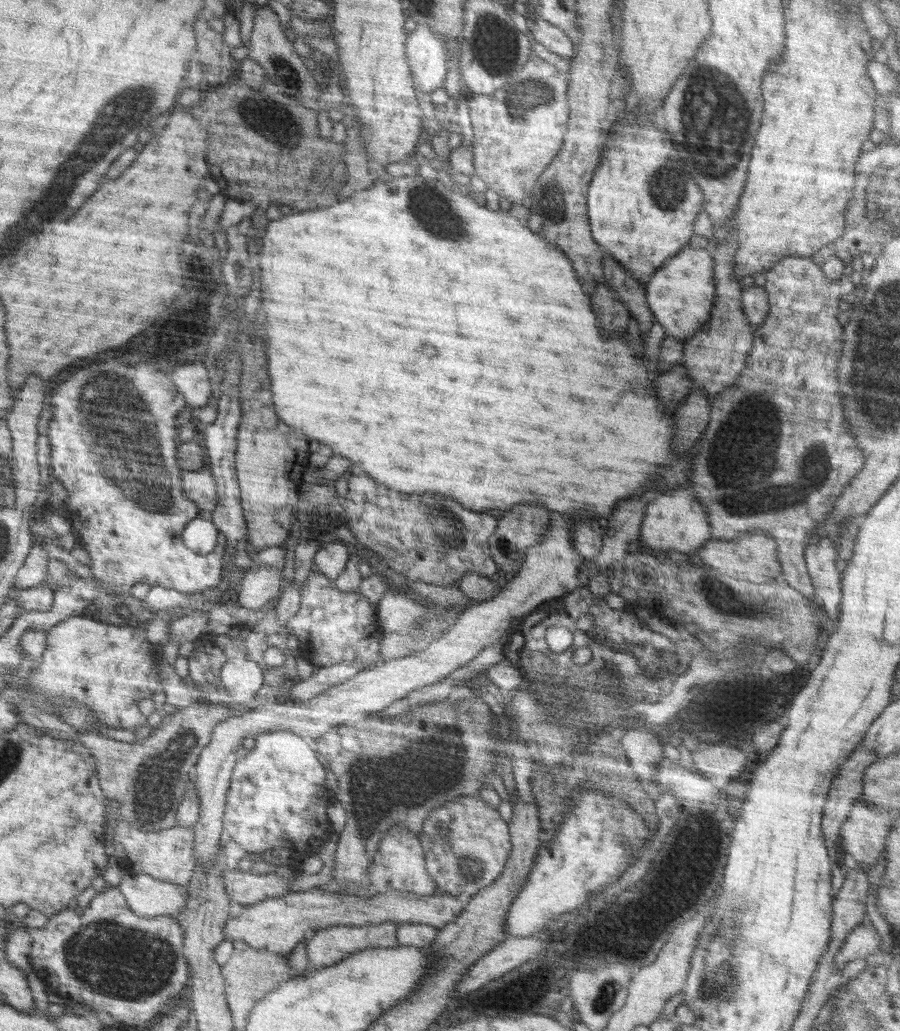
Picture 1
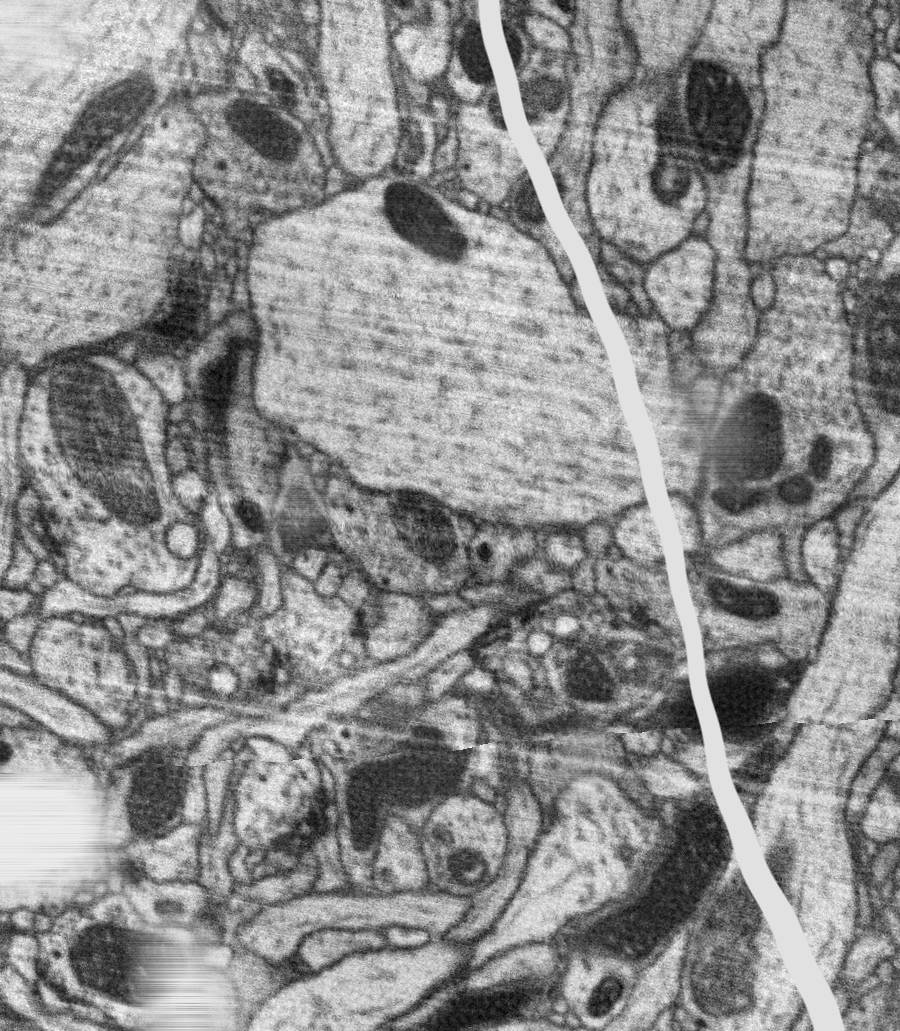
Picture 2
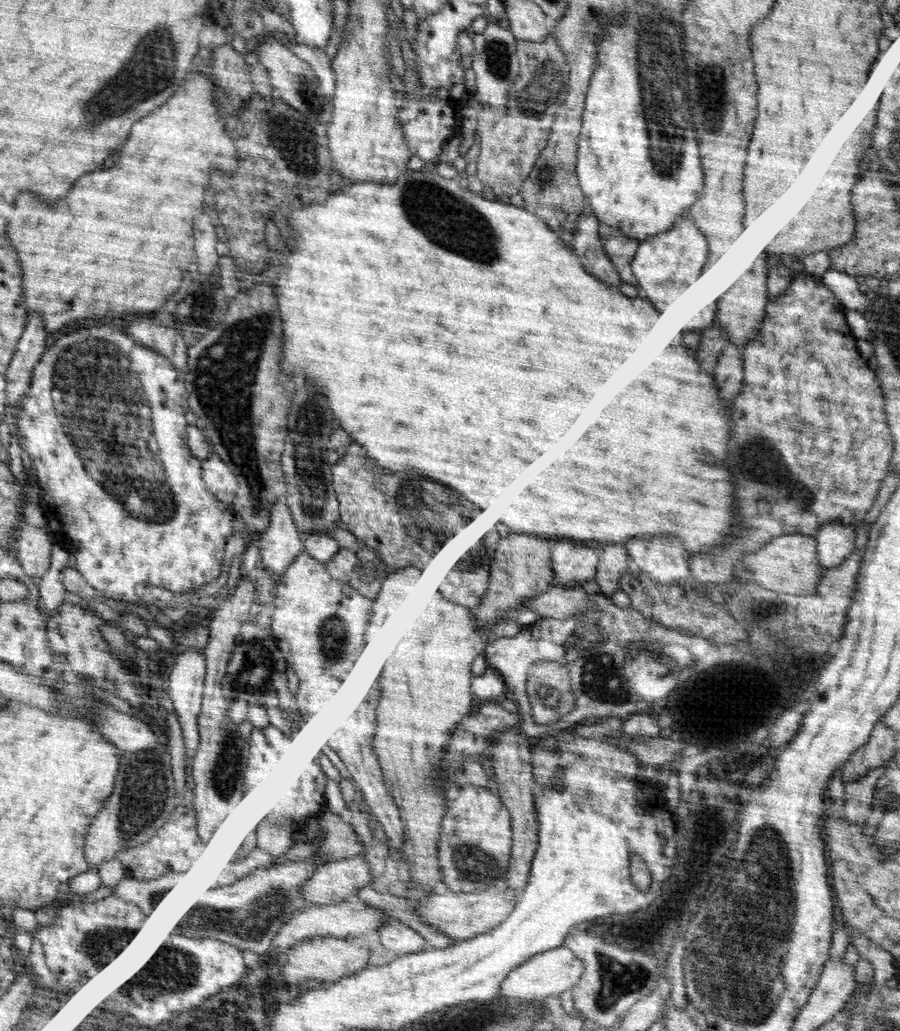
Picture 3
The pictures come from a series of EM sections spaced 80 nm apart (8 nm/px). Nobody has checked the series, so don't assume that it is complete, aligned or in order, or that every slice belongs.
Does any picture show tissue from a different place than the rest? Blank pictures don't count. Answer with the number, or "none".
none

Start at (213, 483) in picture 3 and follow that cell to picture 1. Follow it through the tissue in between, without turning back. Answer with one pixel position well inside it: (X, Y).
(200, 486)

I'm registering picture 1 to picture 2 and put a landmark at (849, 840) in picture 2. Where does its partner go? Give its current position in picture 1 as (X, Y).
(828, 844)

